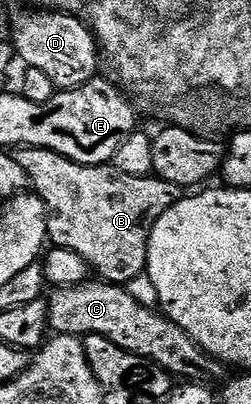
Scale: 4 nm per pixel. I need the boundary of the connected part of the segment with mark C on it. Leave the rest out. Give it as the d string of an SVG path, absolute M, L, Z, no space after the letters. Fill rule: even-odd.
M99 278L83 284L56 286L47 297L48 326L57 336L101 336L114 346L162 366L174 378L184 382L212 382L225 379L225 365L216 360L155 307L147 308L128 293L127 287L110 284Z

